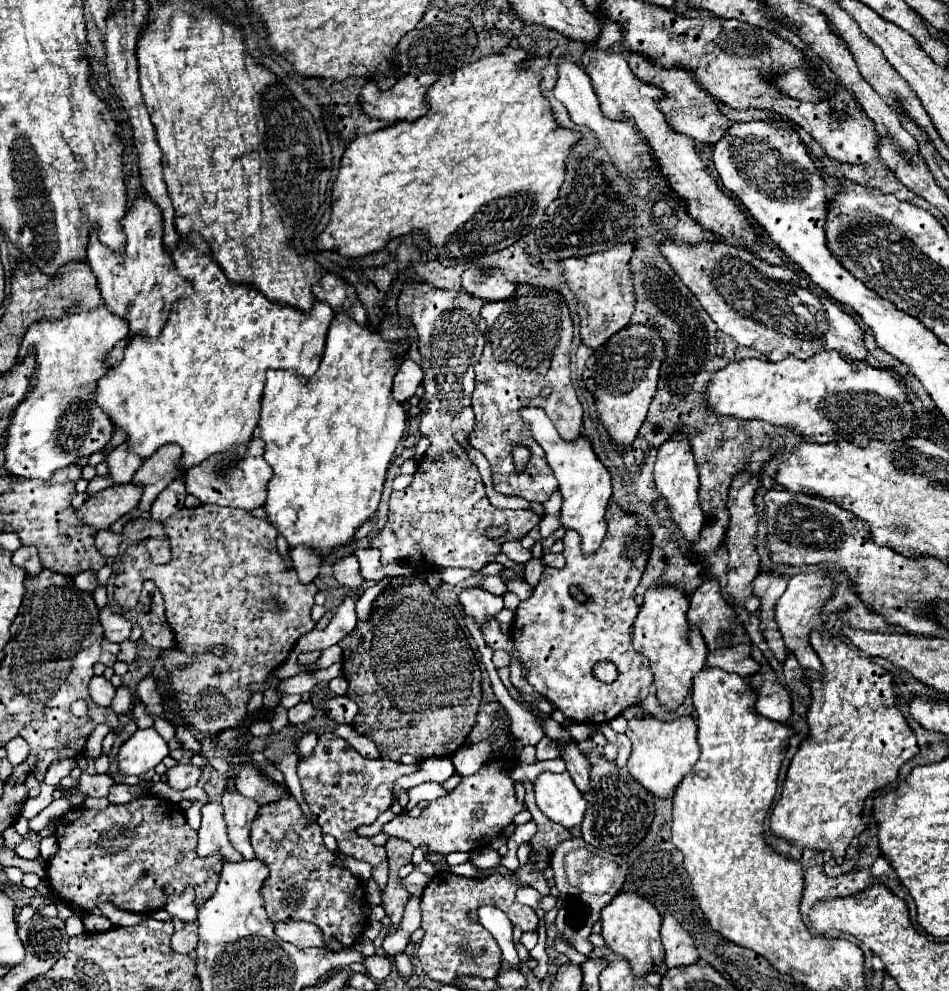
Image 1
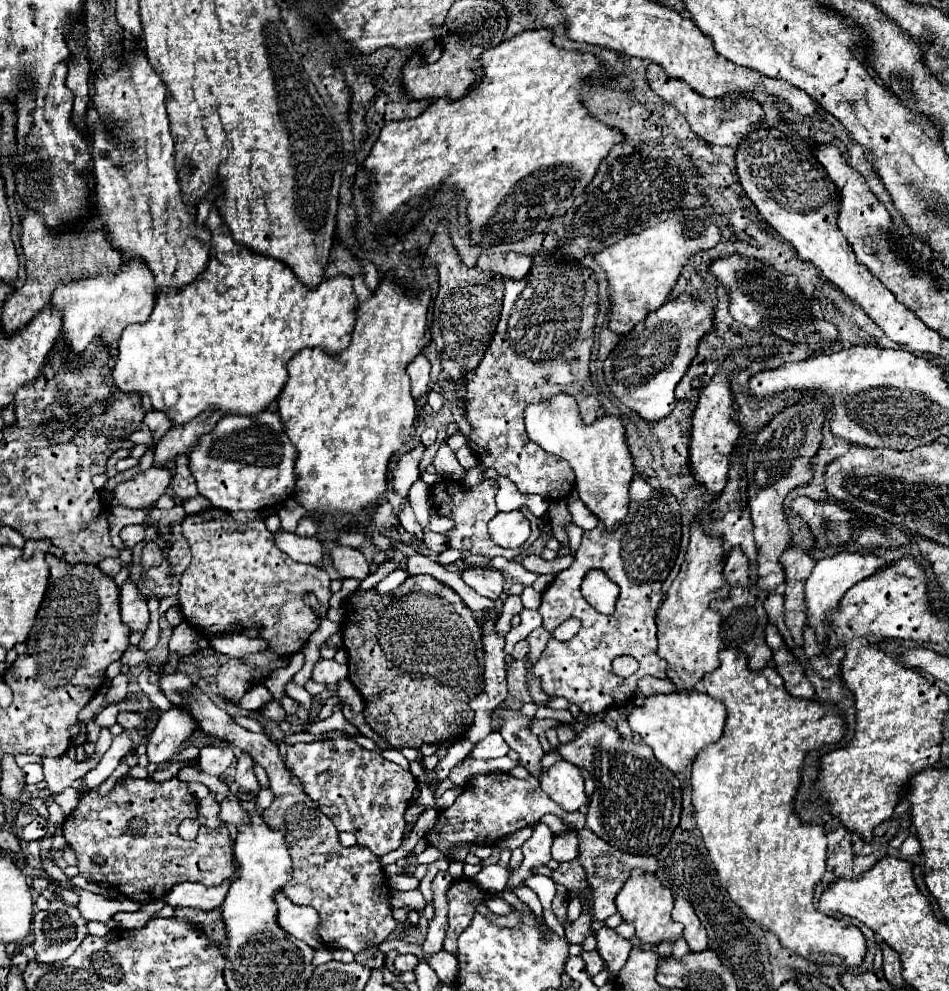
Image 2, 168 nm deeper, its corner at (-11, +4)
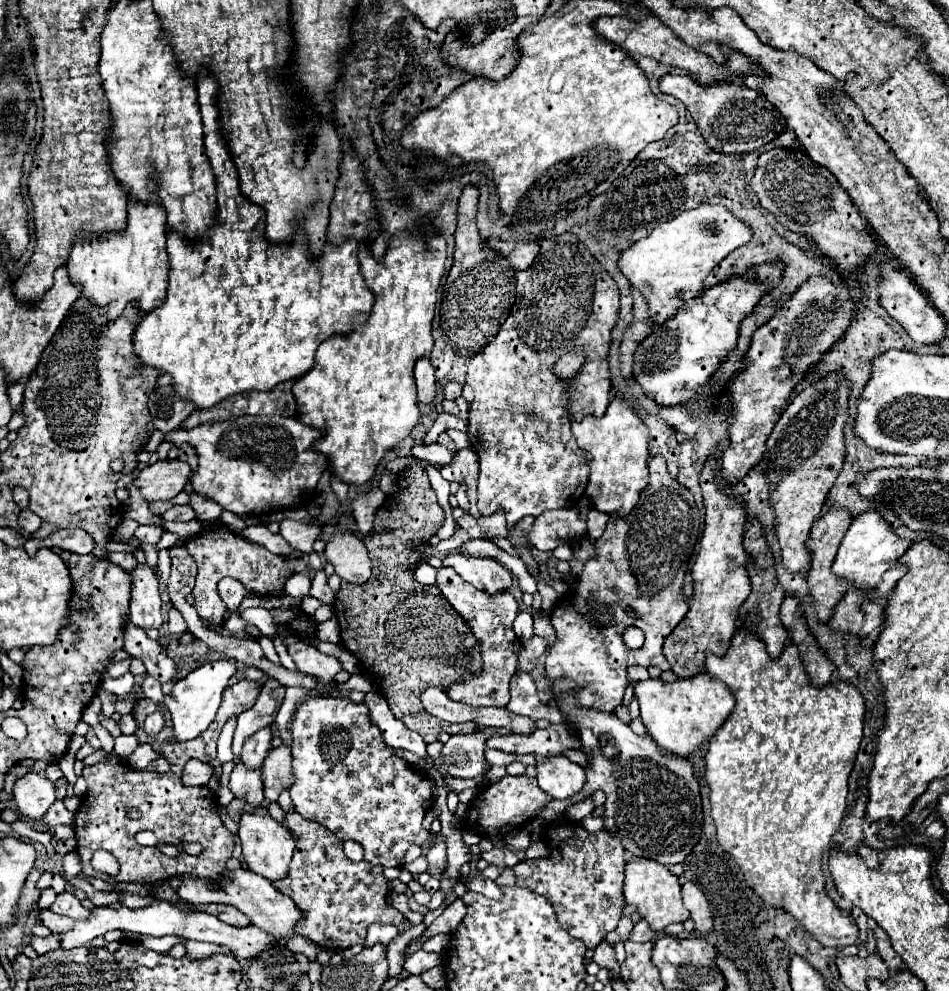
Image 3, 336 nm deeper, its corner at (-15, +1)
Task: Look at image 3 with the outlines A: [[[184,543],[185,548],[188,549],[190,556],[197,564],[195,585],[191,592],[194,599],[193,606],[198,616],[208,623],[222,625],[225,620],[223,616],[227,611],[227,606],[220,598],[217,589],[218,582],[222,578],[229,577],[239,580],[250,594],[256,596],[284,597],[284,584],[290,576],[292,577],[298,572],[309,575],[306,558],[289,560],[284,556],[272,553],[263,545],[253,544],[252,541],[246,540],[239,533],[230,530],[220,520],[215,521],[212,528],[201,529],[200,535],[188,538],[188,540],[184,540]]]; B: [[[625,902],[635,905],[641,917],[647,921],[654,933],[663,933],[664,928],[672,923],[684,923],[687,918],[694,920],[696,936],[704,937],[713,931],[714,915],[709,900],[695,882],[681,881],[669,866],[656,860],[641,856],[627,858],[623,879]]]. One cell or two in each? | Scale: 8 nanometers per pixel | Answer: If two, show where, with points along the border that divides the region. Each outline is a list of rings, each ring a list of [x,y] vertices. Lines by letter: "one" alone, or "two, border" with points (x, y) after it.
A: one
B: two, border (682, 882), (680, 891), (682, 903), (690, 916)

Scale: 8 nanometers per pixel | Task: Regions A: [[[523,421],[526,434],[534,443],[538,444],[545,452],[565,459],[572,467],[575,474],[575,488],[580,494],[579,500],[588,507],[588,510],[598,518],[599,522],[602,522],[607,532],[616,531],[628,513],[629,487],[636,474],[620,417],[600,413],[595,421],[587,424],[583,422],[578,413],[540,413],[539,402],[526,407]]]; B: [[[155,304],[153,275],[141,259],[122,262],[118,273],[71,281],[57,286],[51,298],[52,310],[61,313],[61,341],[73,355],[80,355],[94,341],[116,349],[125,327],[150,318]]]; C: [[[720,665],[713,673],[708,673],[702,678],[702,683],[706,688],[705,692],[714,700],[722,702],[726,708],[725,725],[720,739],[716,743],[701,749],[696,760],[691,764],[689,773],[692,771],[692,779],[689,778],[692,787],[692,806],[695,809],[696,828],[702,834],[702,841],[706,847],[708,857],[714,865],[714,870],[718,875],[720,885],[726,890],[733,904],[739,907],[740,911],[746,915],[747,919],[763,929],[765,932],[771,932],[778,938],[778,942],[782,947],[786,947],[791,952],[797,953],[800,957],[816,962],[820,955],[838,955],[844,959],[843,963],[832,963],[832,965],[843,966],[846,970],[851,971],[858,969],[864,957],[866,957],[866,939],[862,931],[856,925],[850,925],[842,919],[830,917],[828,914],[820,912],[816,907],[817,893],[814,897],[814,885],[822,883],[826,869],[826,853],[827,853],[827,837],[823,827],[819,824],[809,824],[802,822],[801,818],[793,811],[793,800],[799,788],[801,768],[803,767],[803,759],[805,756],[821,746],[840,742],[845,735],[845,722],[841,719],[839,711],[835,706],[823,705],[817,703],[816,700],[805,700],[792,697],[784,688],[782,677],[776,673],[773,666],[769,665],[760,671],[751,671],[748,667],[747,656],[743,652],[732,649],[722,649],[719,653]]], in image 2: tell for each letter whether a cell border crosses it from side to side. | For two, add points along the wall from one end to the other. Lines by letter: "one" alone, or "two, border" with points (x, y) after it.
A: one
B: one
C: one

